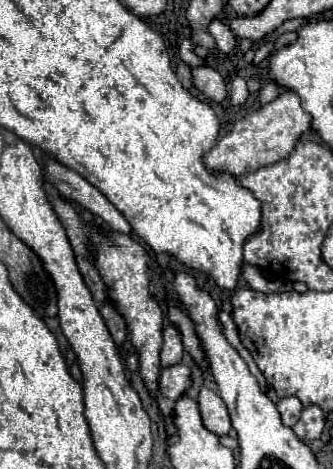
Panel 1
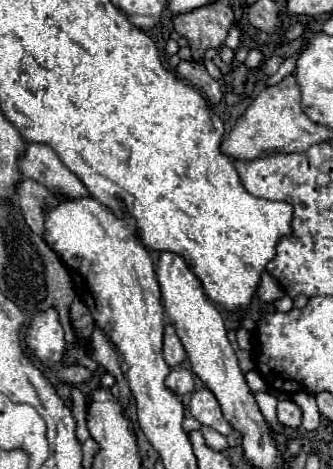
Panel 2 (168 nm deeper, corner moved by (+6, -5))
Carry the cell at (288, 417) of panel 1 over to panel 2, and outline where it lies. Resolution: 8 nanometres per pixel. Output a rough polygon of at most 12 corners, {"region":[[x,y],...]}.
{"region":[[286,399],[278,401],[278,419],[286,427],[302,425],[300,407]]}

